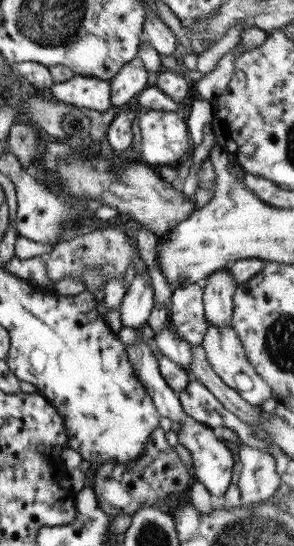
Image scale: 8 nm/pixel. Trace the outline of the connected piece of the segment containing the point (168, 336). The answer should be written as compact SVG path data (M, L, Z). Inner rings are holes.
M167 320L164 329L153 335L153 339L161 356L178 364L191 380L191 346L184 342L184 339L173 328L173 324Z

